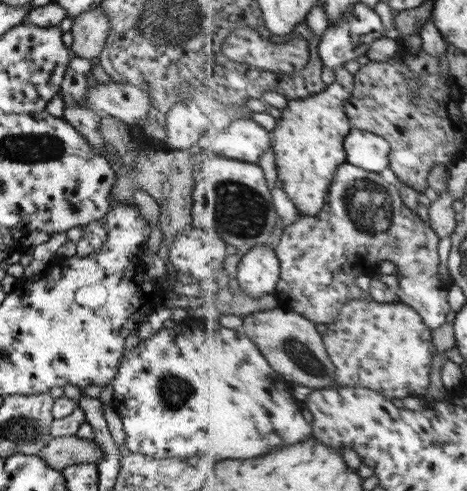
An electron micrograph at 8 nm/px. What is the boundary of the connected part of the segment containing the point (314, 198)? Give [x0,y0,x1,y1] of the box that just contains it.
[272,66,356,216]

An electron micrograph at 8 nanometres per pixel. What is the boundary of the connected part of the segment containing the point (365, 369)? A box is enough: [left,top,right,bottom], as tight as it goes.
[326,300,438,400]

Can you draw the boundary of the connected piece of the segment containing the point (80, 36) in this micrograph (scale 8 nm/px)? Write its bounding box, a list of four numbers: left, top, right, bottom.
[70,7,111,59]

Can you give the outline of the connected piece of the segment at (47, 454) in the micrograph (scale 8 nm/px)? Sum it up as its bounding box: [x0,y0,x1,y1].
[41,435,105,471]

